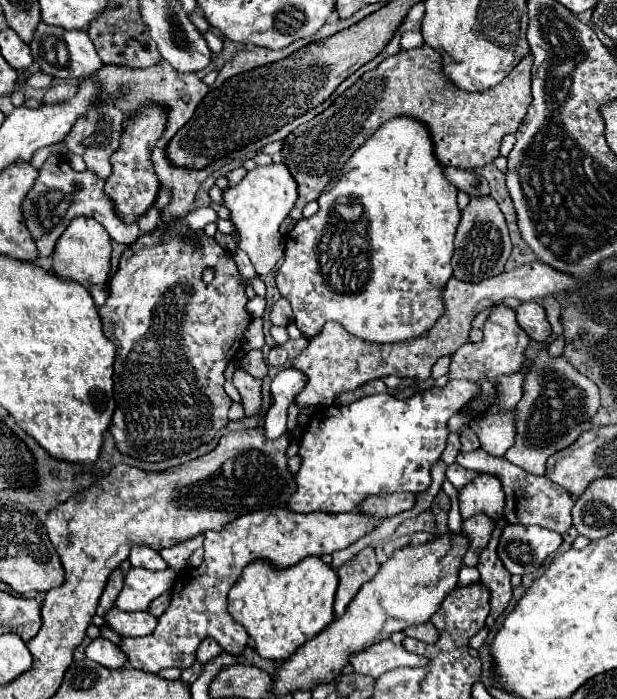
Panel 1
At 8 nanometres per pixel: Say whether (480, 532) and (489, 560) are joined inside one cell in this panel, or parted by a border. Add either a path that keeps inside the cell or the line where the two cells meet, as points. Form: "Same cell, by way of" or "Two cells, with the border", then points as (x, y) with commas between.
Two cells, with the border (476, 567), (478, 565), (479, 557), (482, 553), (482, 550), (486, 548), (488, 542), (490, 541), (490, 536), (493, 534), (496, 522)

